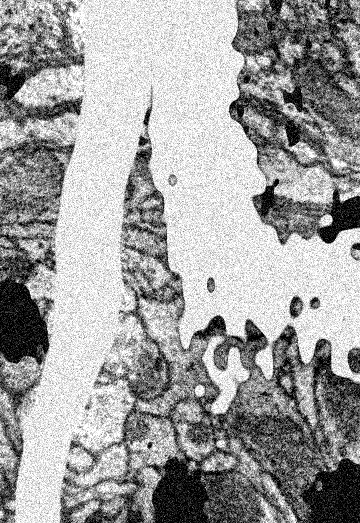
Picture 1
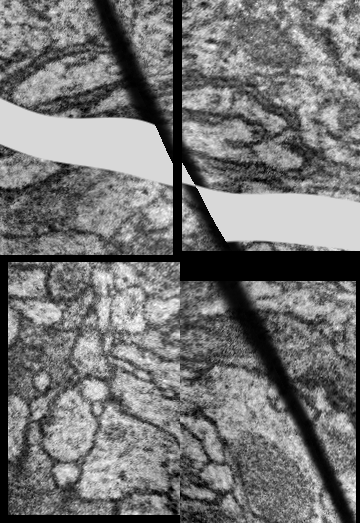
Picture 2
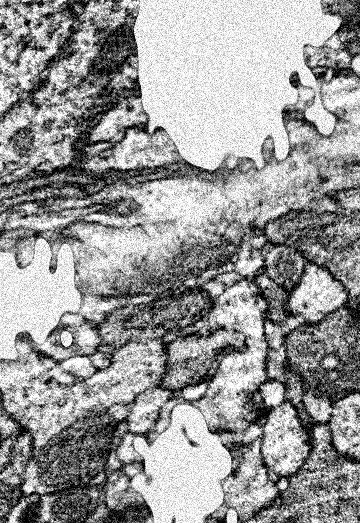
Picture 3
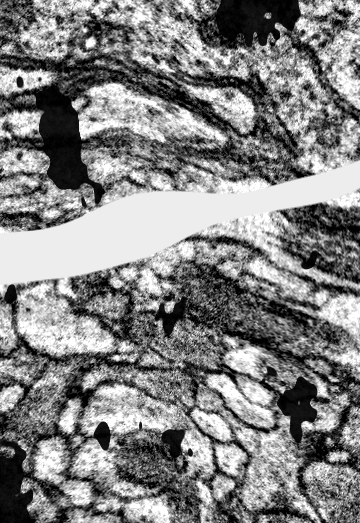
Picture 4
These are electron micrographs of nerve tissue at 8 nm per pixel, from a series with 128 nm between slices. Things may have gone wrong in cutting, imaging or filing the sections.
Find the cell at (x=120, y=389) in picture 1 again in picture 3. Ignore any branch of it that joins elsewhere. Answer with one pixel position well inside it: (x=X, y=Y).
(x=285, y=446)

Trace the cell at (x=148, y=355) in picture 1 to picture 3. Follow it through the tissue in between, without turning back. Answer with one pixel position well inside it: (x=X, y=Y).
(x=275, y=363)

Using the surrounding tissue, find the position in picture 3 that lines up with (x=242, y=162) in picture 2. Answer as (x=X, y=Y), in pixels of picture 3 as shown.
(x=121, y=174)

